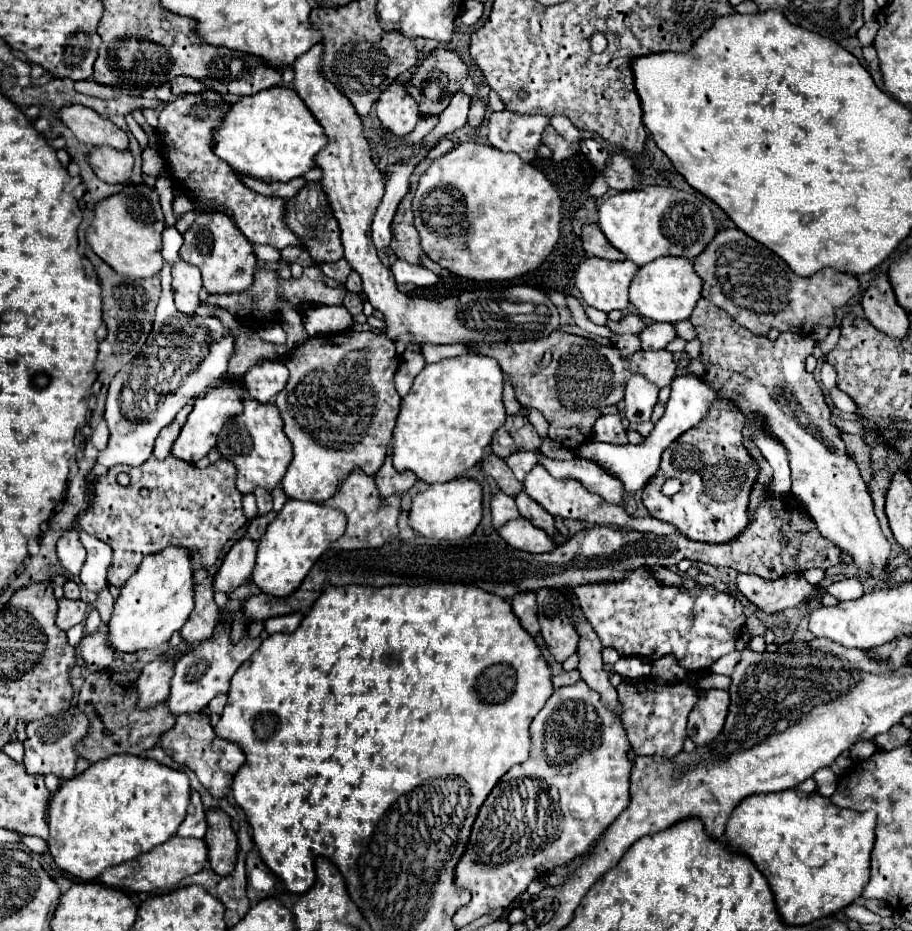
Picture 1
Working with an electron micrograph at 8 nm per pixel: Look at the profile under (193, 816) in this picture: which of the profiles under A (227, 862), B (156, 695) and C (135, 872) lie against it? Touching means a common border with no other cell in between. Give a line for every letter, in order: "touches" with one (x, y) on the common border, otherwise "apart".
A: touches (206, 824)
B: apart
C: touches (189, 837)

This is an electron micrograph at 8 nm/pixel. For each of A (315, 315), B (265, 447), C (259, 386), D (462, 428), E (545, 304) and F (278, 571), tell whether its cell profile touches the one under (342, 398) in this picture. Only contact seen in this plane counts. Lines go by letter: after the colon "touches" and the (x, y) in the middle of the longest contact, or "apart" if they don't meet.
A: touches (330, 333)
B: touches (286, 438)
C: touches (286, 381)
D: touches (394, 427)
E: touches (392, 342)
F: touches (305, 500)

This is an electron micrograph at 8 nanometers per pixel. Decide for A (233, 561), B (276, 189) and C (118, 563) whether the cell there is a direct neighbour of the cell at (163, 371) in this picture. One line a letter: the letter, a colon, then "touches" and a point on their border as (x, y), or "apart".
A: apart
B: apart
C: touches (130, 465)

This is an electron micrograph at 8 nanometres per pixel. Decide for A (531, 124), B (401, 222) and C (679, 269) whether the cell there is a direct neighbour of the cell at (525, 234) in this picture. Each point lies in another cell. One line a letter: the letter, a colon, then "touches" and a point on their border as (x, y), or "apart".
A: touches (509, 152)
B: touches (414, 225)
C: apart

